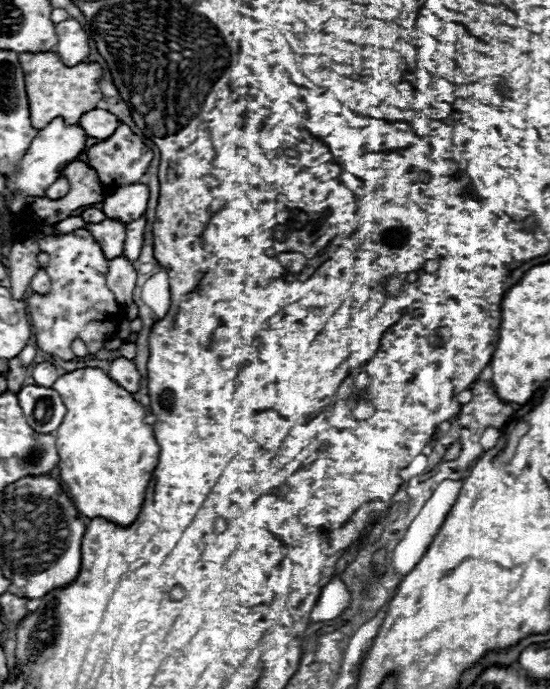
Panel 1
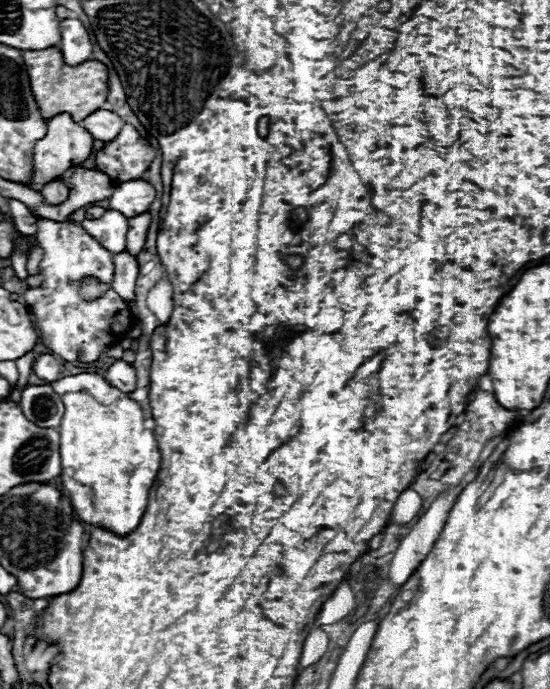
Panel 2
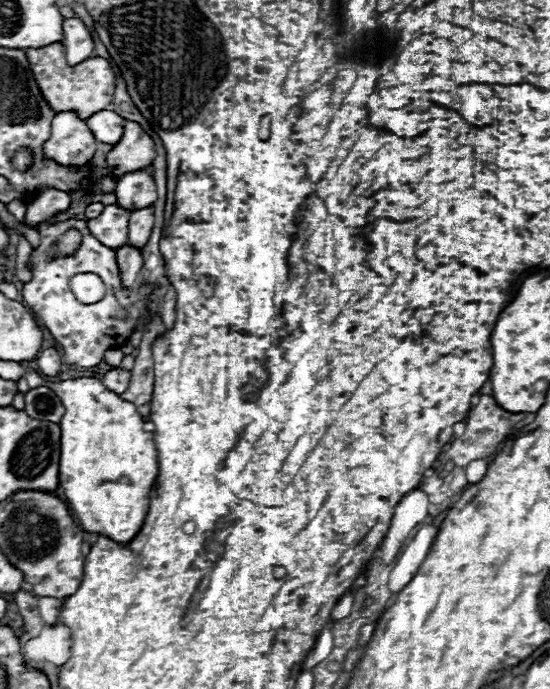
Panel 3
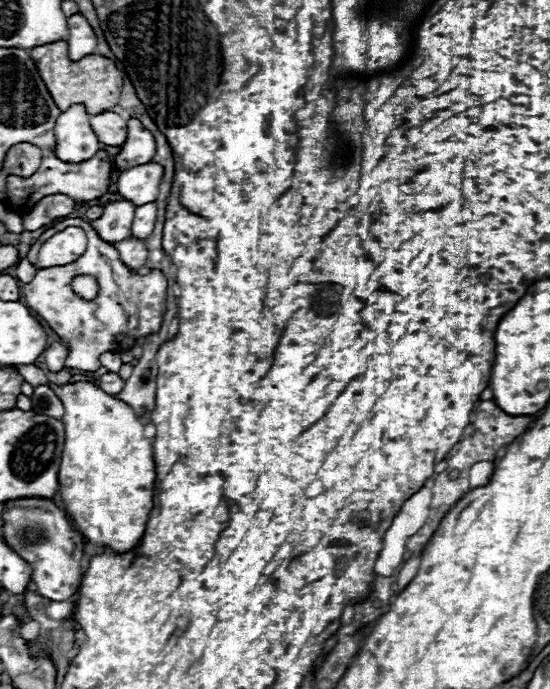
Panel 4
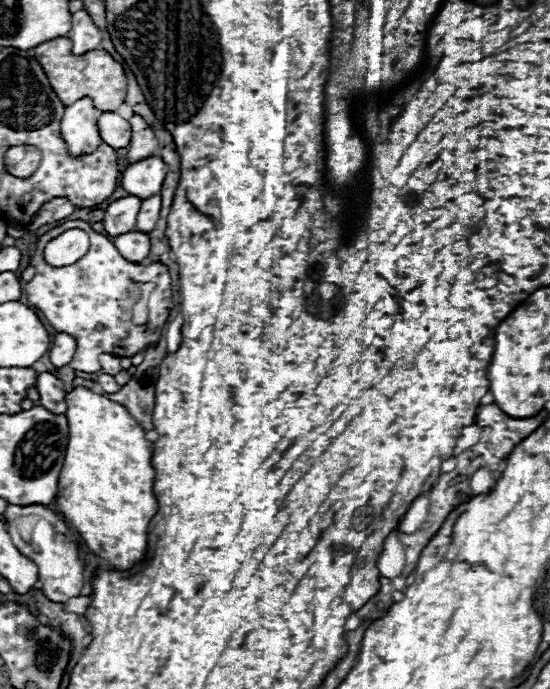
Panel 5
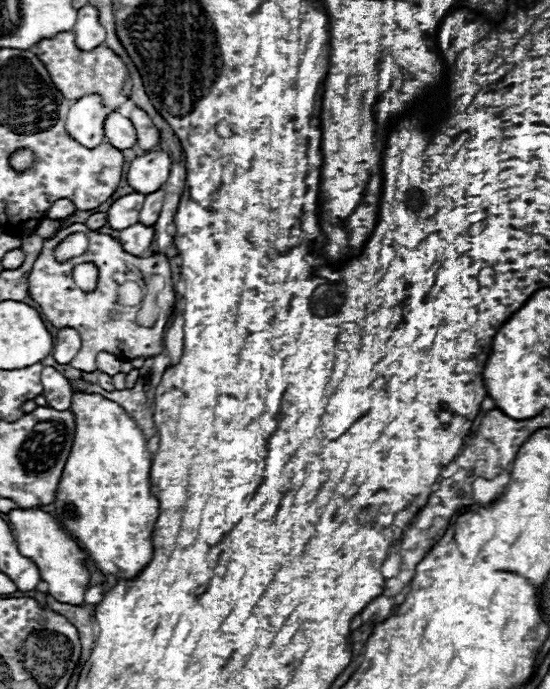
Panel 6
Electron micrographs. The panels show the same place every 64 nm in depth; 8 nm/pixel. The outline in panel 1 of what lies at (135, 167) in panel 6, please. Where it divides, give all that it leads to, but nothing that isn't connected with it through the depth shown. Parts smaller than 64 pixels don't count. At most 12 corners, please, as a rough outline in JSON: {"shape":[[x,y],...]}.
{"shape":[[120,186],[104,214],[128,224],[146,212],[150,188]]}

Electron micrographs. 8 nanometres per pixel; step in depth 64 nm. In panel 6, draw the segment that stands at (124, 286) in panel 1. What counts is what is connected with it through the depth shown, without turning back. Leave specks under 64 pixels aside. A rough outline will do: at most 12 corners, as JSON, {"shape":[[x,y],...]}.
{"shape":[[132,224],[118,236],[130,254],[146,254],[154,226]]}

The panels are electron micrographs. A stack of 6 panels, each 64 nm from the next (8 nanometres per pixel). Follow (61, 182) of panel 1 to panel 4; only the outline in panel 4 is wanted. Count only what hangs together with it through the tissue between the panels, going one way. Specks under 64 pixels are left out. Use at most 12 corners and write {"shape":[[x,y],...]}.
{"shape":[[46,196],[24,216],[28,232],[74,210],[72,198]]}

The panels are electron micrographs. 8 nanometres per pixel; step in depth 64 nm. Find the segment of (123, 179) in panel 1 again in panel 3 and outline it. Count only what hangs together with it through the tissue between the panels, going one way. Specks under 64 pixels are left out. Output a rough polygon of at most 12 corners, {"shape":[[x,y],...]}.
{"shape":[[126,122],[122,142],[108,152],[114,176],[150,166],[154,140]]}

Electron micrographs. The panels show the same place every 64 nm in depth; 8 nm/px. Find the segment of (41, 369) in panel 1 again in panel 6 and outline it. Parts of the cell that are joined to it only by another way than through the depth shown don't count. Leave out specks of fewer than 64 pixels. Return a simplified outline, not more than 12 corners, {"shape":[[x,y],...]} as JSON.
{"shape":[[60,328],[52,356],[68,364],[82,340],[74,328]]}

